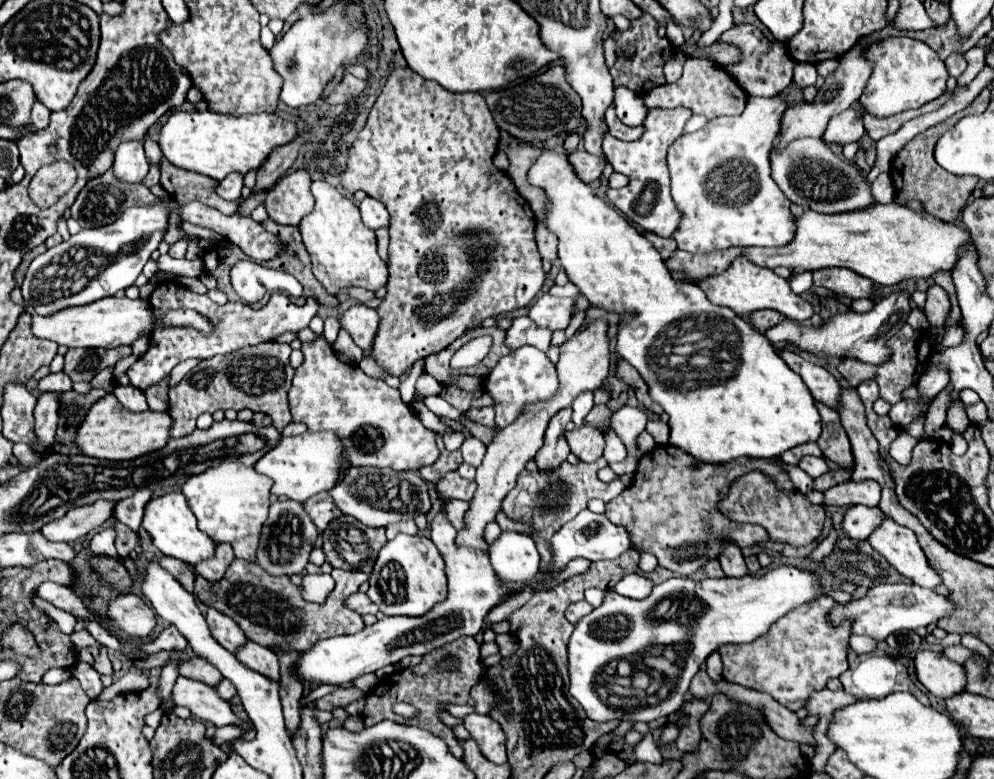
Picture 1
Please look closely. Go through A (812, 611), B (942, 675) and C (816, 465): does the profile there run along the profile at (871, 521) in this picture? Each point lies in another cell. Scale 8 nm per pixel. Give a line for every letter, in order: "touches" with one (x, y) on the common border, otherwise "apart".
A: apart
B: apart
C: apart

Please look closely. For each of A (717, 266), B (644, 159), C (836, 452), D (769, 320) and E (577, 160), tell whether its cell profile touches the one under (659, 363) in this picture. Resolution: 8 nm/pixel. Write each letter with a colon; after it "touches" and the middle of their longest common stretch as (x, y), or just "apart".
A: touches (667, 267)
B: touches (625, 216)
C: touches (821, 421)
D: touches (753, 327)
E: touches (576, 172)

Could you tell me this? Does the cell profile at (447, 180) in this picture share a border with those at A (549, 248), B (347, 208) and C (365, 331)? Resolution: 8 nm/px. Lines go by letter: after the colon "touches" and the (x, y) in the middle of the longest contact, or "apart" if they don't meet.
A: touches (536, 242)
B: touches (388, 273)
C: touches (377, 330)

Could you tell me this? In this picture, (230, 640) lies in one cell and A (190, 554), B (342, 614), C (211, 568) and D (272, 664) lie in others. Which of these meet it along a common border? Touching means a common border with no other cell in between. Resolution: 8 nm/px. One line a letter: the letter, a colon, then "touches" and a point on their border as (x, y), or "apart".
A: apart
B: touches (232, 619)
C: apart
D: touches (240, 647)

